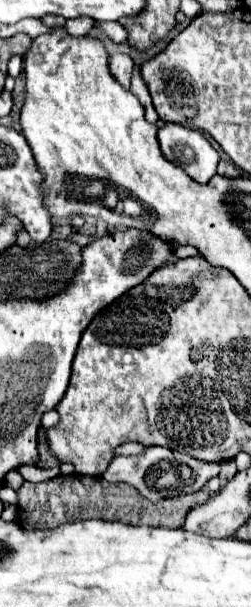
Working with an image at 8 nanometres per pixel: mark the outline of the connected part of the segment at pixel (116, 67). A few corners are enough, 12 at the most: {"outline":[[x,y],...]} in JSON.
{"outline":[[129,54],[111,56],[111,74],[129,88],[133,60]]}

